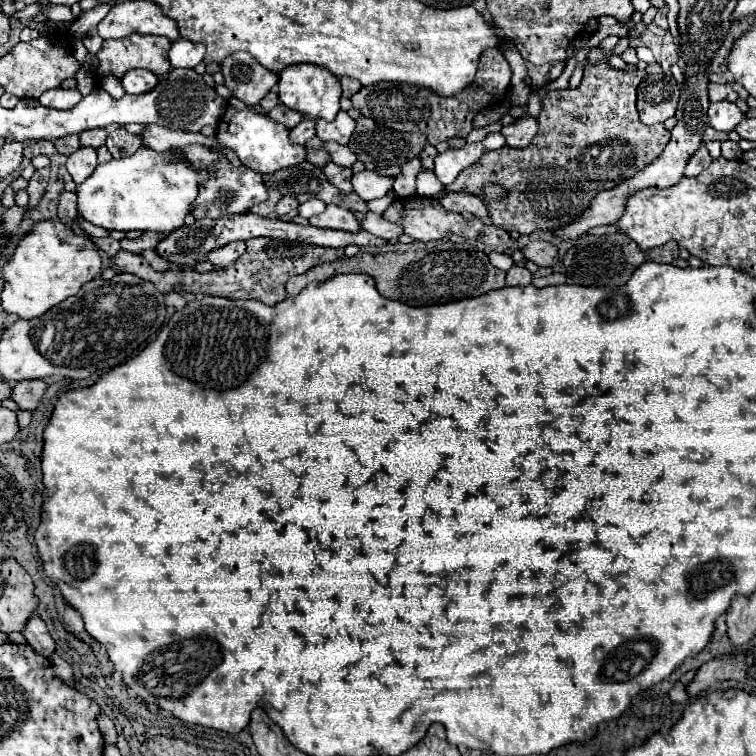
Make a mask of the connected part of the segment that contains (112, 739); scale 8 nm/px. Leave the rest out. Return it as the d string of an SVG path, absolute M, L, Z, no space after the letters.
M100 712L100 718L98 718L98 726L100 726L100 732L104 736L104 742L106 744L116 744L116 728L112 724L112 720Z

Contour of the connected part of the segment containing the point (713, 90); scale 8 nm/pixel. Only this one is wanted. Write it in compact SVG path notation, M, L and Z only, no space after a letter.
M708 82L708 96L710 100L730 100L730 102L736 102L738 100L738 94L734 90L732 84L714 84L714 82Z

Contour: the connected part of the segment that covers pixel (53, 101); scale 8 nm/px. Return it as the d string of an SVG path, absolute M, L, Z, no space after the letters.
M52 88L38 98L42 106L60 108L60 110L68 110L76 106L80 100L82 100L82 94L78 90L64 90L64 88Z

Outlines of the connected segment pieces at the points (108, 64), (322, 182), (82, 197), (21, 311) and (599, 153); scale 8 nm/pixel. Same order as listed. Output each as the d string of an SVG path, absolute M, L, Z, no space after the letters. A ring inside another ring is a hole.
M132 34L122 40L106 40L100 48L98 56L98 76L102 74L116 74L122 78L126 70L146 68L152 70L158 78L170 72L168 50L170 40L164 36L140 36Z
M302 162L300 166L290 166L288 170L278 170L266 176L264 184L268 186L268 190L280 190L282 196L294 196L298 202L320 198L326 204L354 208L360 214L366 212L366 204L358 198L356 192L350 194L340 192L324 178L324 172L312 166L310 162Z
M142 146L136 154L120 158L120 160L110 160L106 164L98 164L92 176L76 188L78 194L78 212L92 224L102 226L106 230L154 230L154 232L172 232L180 226L184 226L186 216L190 214L198 188L204 180L210 178L208 168L194 168L186 158L184 152L176 150L166 150L166 152L156 152L148 146Z
M40 222L18 242L16 252L2 272L6 280L2 290L4 310L24 320L32 320L58 306L68 296L74 296L86 282L94 280L100 274L100 256L90 240L76 236L66 224Z
M588 58L584 62L584 76L576 90L556 90L550 92L544 98L544 108L538 116L538 134L524 150L512 150L510 146L502 146L500 150L492 150L480 158L474 166L462 170L452 182L452 186L446 186L450 192L470 192L476 194L486 206L488 216L496 228L502 228L506 232L520 232L520 234L532 234L534 230L554 230L560 226L568 226L568 222L574 222L580 218L580 214L588 208L590 200L600 192L618 186L626 178L632 178L638 170L654 162L664 146L670 140L670 132L662 126L644 126L638 120L636 110L636 88L646 76L644 70L624 72L618 68L612 68L608 60L600 60L598 64L592 64ZM488 182L496 182L498 186L504 186L506 194L504 198L498 198L496 202L488 202L480 190Z

